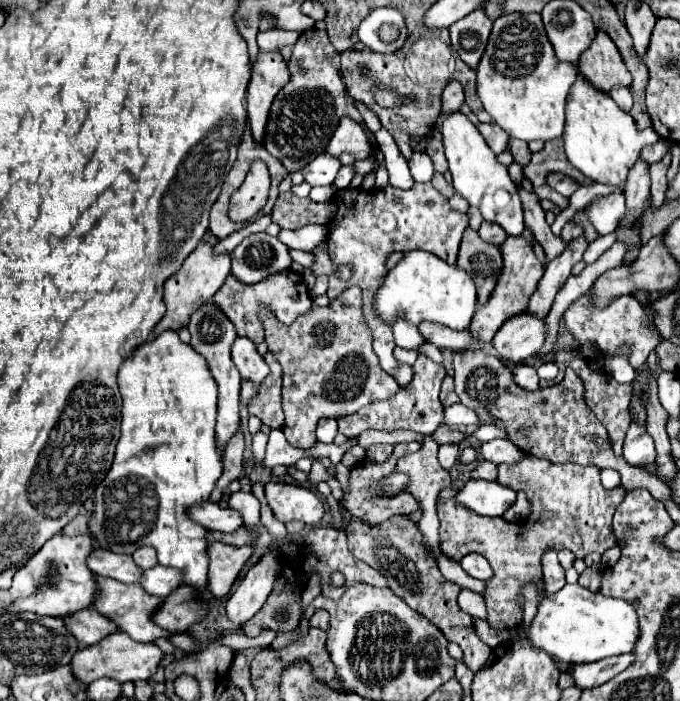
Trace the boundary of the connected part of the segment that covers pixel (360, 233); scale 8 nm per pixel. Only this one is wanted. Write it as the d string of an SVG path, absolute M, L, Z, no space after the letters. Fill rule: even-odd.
M414 183L406 191L394 189L394 187L374 189L368 193L362 189L342 189L336 195L336 205L338 205L338 211L334 217L334 225L338 225L338 227L332 227L328 231L328 251L336 265L352 265L354 275L350 281L340 281L332 275L330 283L328 283L328 297L330 299L338 297L350 285L362 287L364 317L368 321L368 327L374 333L374 351L380 359L380 367L386 373L390 373L400 387L406 387L412 381L414 371L410 365L402 365L394 359L392 327L388 327L388 323L380 321L372 307L376 289L380 289L380 285L384 283L384 277L388 273L386 259L394 251L408 253L408 251L422 249L422 251L434 253L436 257L444 259L448 265L456 265L460 239L462 239L464 229L468 227L468 215L450 209L448 199L444 195L440 195L432 187L432 183Z

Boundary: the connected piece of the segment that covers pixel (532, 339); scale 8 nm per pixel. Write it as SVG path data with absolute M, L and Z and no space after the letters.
M522 313L522 317L514 317L512 321L504 323L492 341L494 349L498 351L498 357L514 365L520 365L528 357L532 357L542 343L544 321L528 313Z

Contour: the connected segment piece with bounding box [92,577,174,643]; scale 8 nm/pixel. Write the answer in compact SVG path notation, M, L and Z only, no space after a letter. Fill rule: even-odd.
M96 577L98 581L98 587L100 587L100 595L96 597L94 605L104 617L116 621L118 629L128 633L132 639L140 641L140 643L154 643L156 639L160 637L172 637L174 631L168 631L168 629L160 629L154 621L152 621L152 615L160 609L160 605L164 603L162 597L154 597L154 595L148 595L142 585L126 585L126 583L120 583L120 581L112 581L112 579L106 579L106 577Z

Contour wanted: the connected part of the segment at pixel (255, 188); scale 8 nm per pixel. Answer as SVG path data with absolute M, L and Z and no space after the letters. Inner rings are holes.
M254 161L250 165L250 171L248 171L244 183L230 197L228 217L234 223L250 221L266 205L268 189L270 189L268 167L264 161Z

